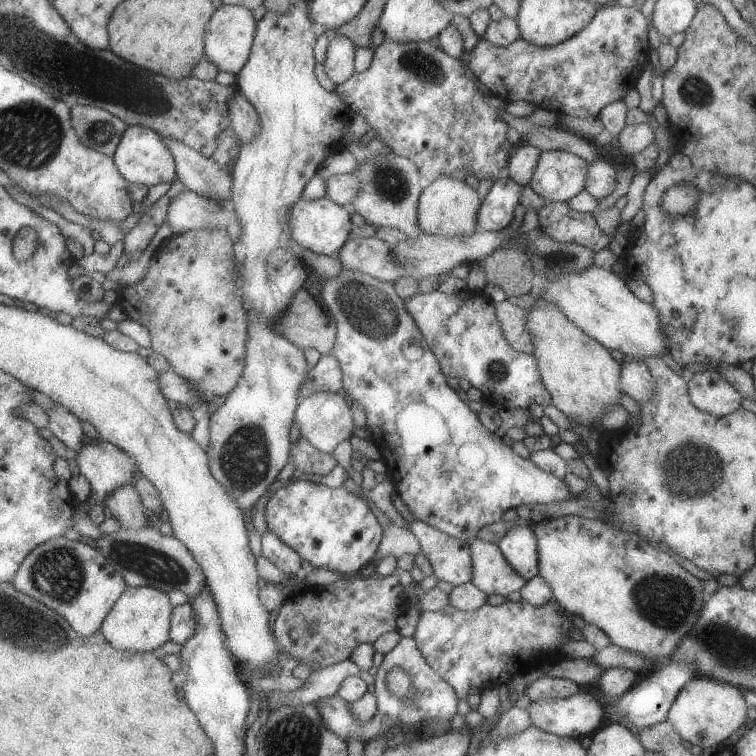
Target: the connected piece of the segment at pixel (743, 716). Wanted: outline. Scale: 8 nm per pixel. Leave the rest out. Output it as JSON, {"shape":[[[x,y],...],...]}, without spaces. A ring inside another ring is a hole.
{"shape":[[[698,676],[680,689],[680,694],[668,711],[667,721],[684,740],[703,749],[717,749],[747,728],[749,709],[742,692],[735,686],[707,676]]]}

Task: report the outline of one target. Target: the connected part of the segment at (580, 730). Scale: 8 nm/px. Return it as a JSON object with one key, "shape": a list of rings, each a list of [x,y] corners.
{"shape":[[[578,692],[574,696],[565,699],[538,700],[538,702],[532,702],[526,709],[530,714],[530,718],[532,718],[533,725],[540,730],[560,737],[582,739],[593,735],[607,724],[606,712],[604,712],[606,709],[600,705],[602,704],[592,694]]]}

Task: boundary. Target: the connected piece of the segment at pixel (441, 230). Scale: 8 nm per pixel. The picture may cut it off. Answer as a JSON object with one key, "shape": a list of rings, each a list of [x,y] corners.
{"shape":[[[440,176],[430,186],[422,189],[418,206],[418,224],[424,234],[468,238],[481,230],[476,222],[476,214],[480,208],[480,196],[466,182],[454,180],[450,176]]]}

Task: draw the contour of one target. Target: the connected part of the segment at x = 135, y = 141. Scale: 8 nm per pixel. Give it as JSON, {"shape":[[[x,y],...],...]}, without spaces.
{"shape":[[[144,125],[129,126],[115,157],[120,170],[132,183],[156,186],[179,178],[179,165],[176,162],[175,153],[168,148],[164,136],[157,130]]]}

